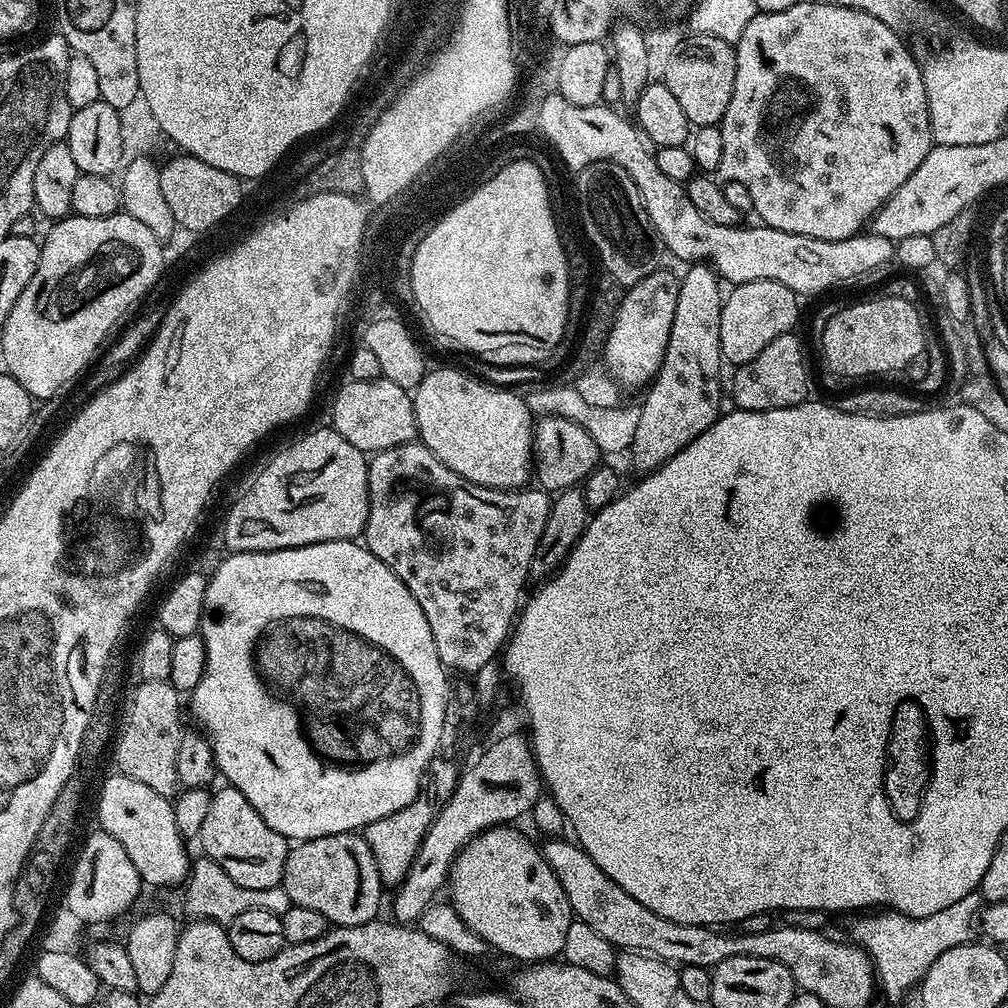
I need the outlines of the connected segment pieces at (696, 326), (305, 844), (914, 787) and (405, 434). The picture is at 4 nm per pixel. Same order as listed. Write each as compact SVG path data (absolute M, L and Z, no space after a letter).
M696 262L689 268L681 277L670 342L662 366L649 385L644 402L641 401L640 421L630 449L630 457L644 474L662 467L674 454L690 446L698 434L719 419L722 410L722 286L717 273L707 263Z
M359 831L299 841L289 851L282 887L292 905L322 914L332 926L362 926L381 915L382 881L370 846Z
M903 700L895 707L885 752L884 793L896 820L913 821L924 805L925 790L931 780L930 733L928 720L921 707L912 700Z
M383 378L370 382L349 379L347 383L336 392L330 424L350 446L365 454L375 454L417 439L416 415L409 389Z

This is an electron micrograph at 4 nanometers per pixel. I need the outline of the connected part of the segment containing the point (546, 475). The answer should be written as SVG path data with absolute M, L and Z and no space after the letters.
M545 416L534 424L534 476L549 494L583 485L584 479L601 463L602 453L594 438L580 424L566 418Z

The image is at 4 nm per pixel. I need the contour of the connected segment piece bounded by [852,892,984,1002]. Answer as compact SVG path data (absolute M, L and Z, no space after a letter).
M972 893L956 902L953 906L940 910L926 918L915 919L912 916L893 912L868 914L852 926L853 939L872 957L874 971L882 992L892 1002L900 1001L906 990L912 989L923 979L928 968L954 946L969 943L972 930L983 900L979 893Z

